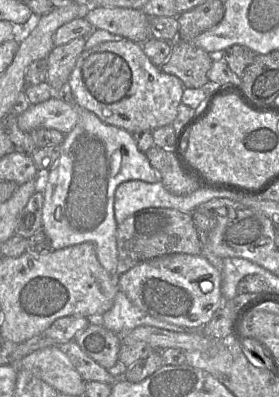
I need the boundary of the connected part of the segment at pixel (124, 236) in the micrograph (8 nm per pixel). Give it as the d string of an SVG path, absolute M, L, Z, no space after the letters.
M147 208L132 214L117 225L116 240L118 277L144 261L161 256L177 253L201 254L201 242L192 213L169 208Z

